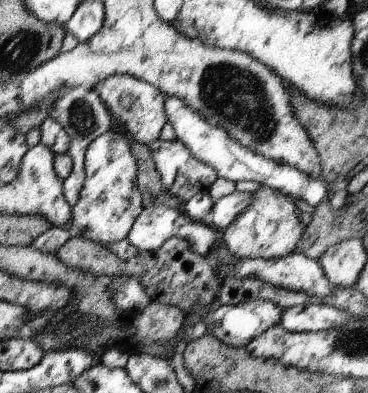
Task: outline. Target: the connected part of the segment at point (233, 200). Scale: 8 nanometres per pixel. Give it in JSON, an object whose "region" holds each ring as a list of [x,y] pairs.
{"region":[[[237,191],[219,198],[209,210],[206,223],[216,231],[224,232],[251,204],[251,198],[251,193]]]}

